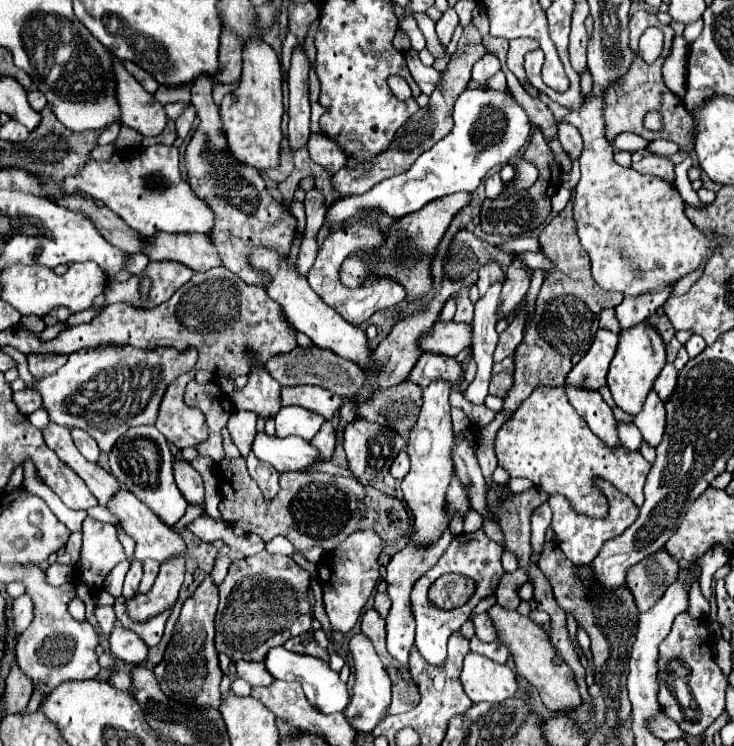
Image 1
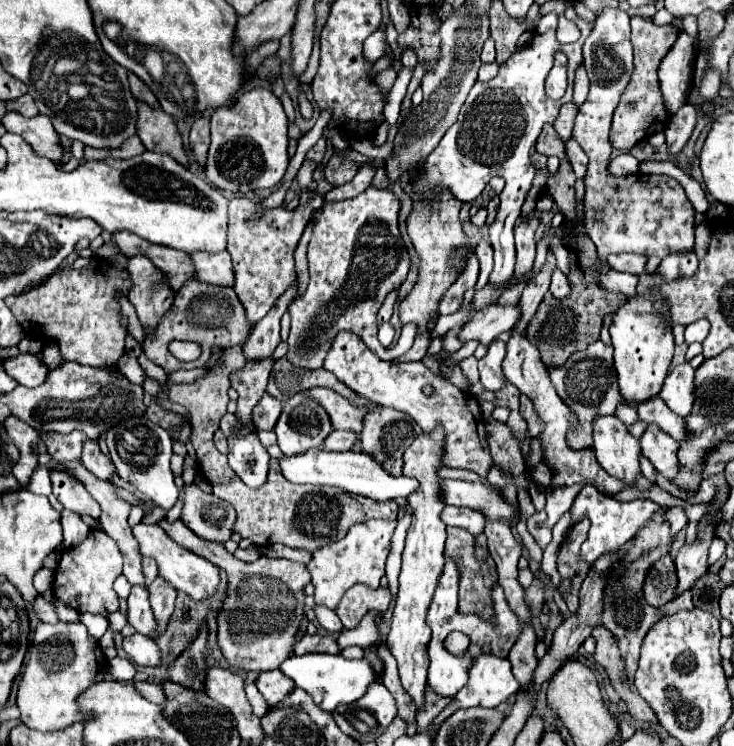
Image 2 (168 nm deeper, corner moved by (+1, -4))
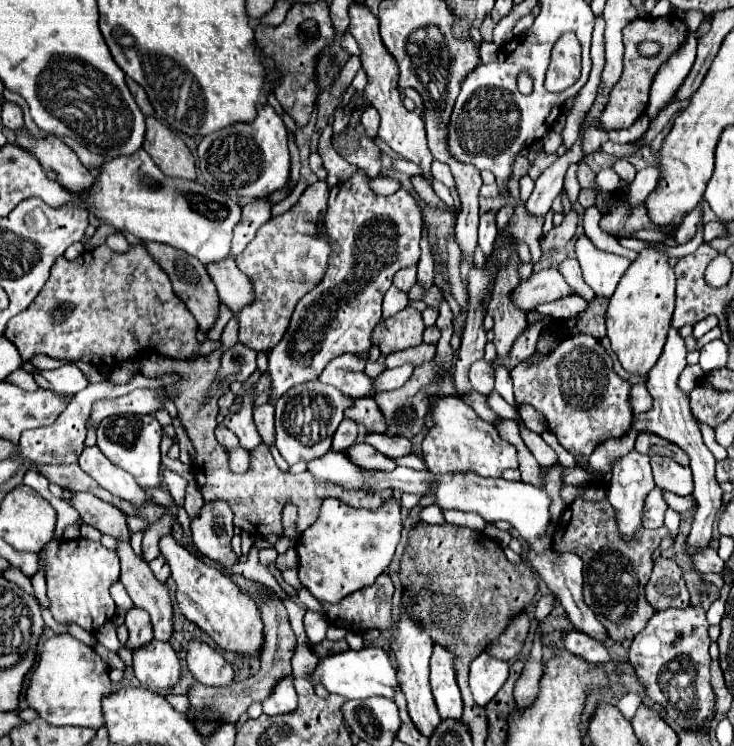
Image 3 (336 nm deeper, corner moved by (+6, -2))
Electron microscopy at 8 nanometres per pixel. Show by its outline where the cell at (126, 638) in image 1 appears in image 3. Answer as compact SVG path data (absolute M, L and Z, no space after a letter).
M151 641L149 647L135 651L133 669L141 685L157 691L173 689L181 677L181 663L171 643Z

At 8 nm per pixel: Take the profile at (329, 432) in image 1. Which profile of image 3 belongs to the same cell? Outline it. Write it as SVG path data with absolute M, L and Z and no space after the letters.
M343 419L333 437L333 447L351 447L357 441L357 423L353 419Z

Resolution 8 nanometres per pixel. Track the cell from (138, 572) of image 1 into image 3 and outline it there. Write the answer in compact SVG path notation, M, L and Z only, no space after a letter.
M133 607L125 617L125 625L129 629L129 639L125 643L129 651L137 651L153 641L153 627L149 627L149 615L145 615L145 611Z

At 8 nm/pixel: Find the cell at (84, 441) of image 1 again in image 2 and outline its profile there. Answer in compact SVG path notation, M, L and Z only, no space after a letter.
M86 439L82 445L82 463L86 465L88 471L92 471L100 479L110 479L116 473L112 461L100 451L98 443L90 439Z

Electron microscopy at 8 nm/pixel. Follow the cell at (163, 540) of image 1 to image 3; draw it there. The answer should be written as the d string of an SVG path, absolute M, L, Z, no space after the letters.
M171 535L163 537L161 553L165 555L171 575L177 581L177 603L183 615L197 623L221 649L231 651L239 657L261 657L263 649L263 619L253 601L253 597L241 591L231 577L223 575L219 569L203 565L191 551L185 551Z

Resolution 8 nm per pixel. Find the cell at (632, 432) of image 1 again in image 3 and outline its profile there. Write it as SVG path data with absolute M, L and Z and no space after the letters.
M663 491L663 495L665 495L665 501L669 503L669 507L673 511L677 511L677 513L685 513L685 511L695 507L695 499L693 497L679 497L679 495L671 495L667 491Z

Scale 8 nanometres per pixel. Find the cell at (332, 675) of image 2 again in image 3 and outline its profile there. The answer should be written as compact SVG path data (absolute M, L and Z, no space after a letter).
M365 645L361 651L345 651L331 657L323 657L317 663L315 673L311 675L313 683L323 683L329 693L341 695L345 699L367 699L367 697L395 697L395 689L399 687L397 681L397 667L391 663L391 657L385 649L377 645Z

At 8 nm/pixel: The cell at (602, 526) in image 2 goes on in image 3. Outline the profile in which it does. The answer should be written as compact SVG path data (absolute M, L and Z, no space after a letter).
M653 489L649 495L647 495L647 501L645 501L645 527L647 529L659 529L663 527L663 517L665 517L665 511L667 511L667 501L663 499L663 493L661 489Z

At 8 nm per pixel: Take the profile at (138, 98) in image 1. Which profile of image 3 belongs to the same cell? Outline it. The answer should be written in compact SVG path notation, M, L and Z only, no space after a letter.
M147 117L147 135L143 149L151 155L151 159L163 171L163 175L187 181L197 179L195 159L189 147L155 117Z

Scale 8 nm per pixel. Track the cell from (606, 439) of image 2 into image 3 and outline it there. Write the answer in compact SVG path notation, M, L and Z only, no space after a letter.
M635 449L625 455L625 459L619 459L613 465L613 477L609 481L609 489L607 489L607 499L615 509L615 519L617 519L617 527L619 533L625 541L631 541L635 537L635 533L643 527L643 505L645 505L645 497L647 493L655 487L653 483L653 475L651 475L651 465L649 465L649 457L637 453Z

